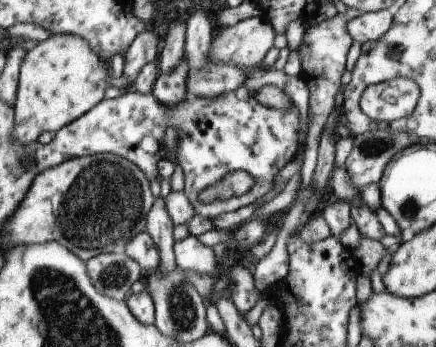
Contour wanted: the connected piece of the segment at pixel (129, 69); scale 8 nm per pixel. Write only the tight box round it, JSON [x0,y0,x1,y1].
[122,30,158,82]

